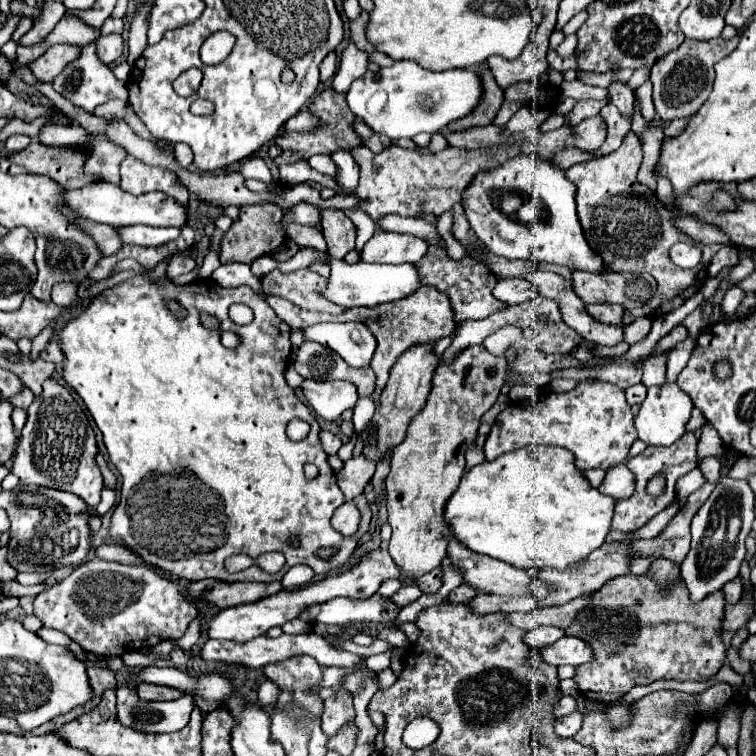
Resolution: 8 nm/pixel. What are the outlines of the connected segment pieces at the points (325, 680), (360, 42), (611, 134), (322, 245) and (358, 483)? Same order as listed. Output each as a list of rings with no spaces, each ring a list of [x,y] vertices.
[[[324,668],[324,676],[322,676],[322,686],[330,686],[330,688],[340,688],[342,686],[342,676],[348,674],[350,670],[346,668]]]
[[[362,12],[360,22],[358,22],[358,20],[352,20],[352,22],[350,22],[352,42],[354,42],[360,50],[364,50],[364,52],[372,52],[372,50],[376,50],[376,48],[368,42],[368,38],[366,38],[366,24],[368,24],[368,20],[370,20],[370,14],[368,14],[368,12]]]
[[[606,104],[602,110],[600,110],[600,116],[604,118],[606,122],[606,128],[608,128],[608,136],[604,140],[604,144],[592,152],[594,158],[600,158],[600,156],[606,156],[606,154],[612,154],[614,150],[620,148],[624,136],[630,132],[630,122],[624,120],[620,116],[620,112],[616,112],[616,106],[614,104]]]
[[[292,223],[286,227],[286,234],[288,239],[293,240],[300,247],[312,246],[328,252],[323,234],[315,228]]]
[[[358,456],[356,460],[344,464],[344,468],[336,476],[338,476],[338,486],[346,496],[346,500],[352,500],[354,496],[362,494],[366,484],[372,480],[372,474],[374,474],[374,464],[364,456]]]

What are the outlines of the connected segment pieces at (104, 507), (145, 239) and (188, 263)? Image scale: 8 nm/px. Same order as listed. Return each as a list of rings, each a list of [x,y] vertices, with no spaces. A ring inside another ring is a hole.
[[[104,488],[102,490],[102,500],[100,500],[100,504],[96,506],[96,512],[98,512],[98,516],[102,516],[102,514],[106,514],[112,506],[114,506],[114,502],[116,502],[116,494],[114,494],[114,490],[110,490],[110,488]]]
[[[126,226],[120,230],[126,244],[138,246],[160,246],[180,236],[180,228],[152,228],[152,226]]]
[[[174,256],[168,264],[168,276],[170,278],[176,278],[176,276],[182,276],[182,274],[188,274],[192,272],[196,266],[196,262],[192,258],[182,258],[182,256]]]

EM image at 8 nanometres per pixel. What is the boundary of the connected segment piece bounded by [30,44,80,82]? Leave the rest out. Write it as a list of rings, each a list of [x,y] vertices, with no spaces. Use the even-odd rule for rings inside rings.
[[[66,44],[50,46],[38,60],[30,64],[30,72],[40,82],[52,82],[64,70],[66,64],[76,60],[78,54],[80,54],[78,46],[66,46]]]

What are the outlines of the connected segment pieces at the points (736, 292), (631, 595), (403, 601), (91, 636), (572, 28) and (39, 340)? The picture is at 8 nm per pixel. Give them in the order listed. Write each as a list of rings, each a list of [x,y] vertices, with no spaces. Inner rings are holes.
[[[738,286],[730,288],[730,290],[726,292],[724,300],[722,300],[722,308],[724,308],[724,312],[726,312],[728,316],[732,316],[732,314],[740,308],[740,304],[742,304],[744,298],[746,298],[746,292],[744,292],[744,290],[740,290]]]
[[[624,574],[612,578],[592,596],[592,604],[566,630],[566,634],[570,636],[580,636],[582,640],[586,640],[594,650],[594,660],[584,666],[578,666],[578,676],[574,676],[580,692],[584,694],[584,698],[590,700],[614,702],[636,684],[650,684],[660,678],[666,680],[712,678],[726,660],[726,646],[718,636],[720,618],[724,616],[724,606],[726,602],[722,590],[708,594],[700,602],[692,602],[688,596],[686,582],[682,578],[676,584],[670,584],[666,592],[662,592],[662,586],[656,584],[656,580],[650,578],[648,574],[640,574],[640,576]],[[644,666],[648,668],[646,674],[642,674]]]
[[[412,584],[412,586],[402,586],[402,588],[392,596],[392,602],[400,604],[400,606],[406,606],[406,604],[418,600],[420,594],[422,594],[422,592],[420,592],[420,588],[418,588],[416,584]]]
[[[100,558],[84,562],[68,578],[56,586],[44,590],[34,598],[34,614],[42,620],[46,628],[54,628],[70,636],[84,650],[98,656],[122,656],[130,650],[142,650],[144,646],[156,646],[162,640],[180,638],[190,620],[198,614],[196,602],[190,600],[178,586],[178,582],[166,580],[154,574],[146,566],[124,566],[118,562],[106,562]]]
[[[586,10],[577,13],[562,29],[565,36],[576,33],[582,24],[587,20],[588,14]]]
[[[52,326],[50,328],[46,328],[44,332],[40,332],[36,338],[32,340],[32,348],[30,352],[30,358],[35,360],[39,357],[40,353],[50,344],[50,336],[52,334]]]

